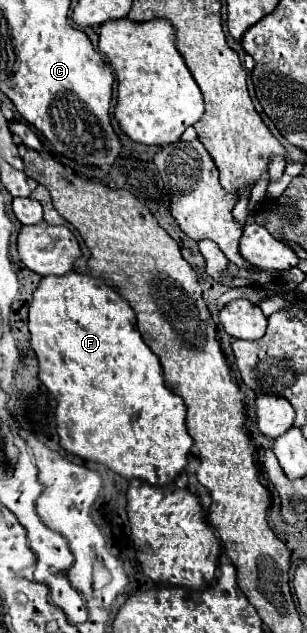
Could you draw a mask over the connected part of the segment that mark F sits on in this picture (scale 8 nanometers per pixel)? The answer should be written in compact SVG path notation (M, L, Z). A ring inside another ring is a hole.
M83 273L43 277L29 305L31 347L39 361L39 379L57 397L57 433L65 451L107 465L125 479L143 479L149 485L169 485L187 467L193 439L185 427L183 397L165 387L159 359L135 329L135 313L111 287L97 285Z

